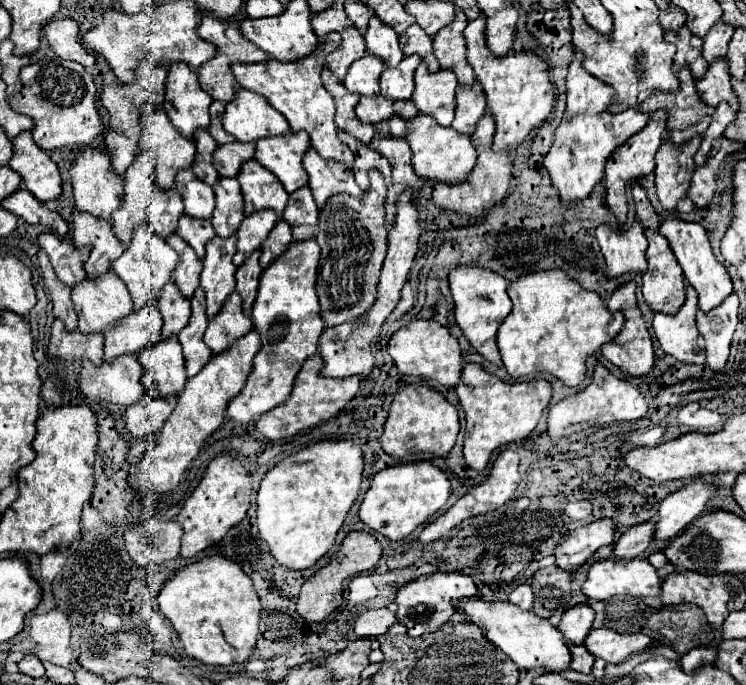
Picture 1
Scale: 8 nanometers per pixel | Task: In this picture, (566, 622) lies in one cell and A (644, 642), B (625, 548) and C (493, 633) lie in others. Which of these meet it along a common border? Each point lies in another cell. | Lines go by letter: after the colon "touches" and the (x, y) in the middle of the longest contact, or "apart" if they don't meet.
A: touches (586, 636)
B: apart
C: touches (562, 634)

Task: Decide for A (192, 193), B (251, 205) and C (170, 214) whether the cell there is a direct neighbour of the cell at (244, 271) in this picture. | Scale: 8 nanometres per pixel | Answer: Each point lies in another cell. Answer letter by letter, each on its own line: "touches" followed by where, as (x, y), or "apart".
A: apart
B: apart
C: apart

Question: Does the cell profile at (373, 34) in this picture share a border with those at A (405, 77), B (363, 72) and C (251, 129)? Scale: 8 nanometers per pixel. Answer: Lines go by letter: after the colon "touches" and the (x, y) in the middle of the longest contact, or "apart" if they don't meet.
A: touches (395, 65)
B: touches (377, 56)
C: apart

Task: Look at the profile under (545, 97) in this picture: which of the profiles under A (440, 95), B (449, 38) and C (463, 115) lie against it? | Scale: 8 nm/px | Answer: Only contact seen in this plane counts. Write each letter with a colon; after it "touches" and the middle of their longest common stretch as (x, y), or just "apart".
A: apart
B: touches (466, 52)
C: touches (483, 93)

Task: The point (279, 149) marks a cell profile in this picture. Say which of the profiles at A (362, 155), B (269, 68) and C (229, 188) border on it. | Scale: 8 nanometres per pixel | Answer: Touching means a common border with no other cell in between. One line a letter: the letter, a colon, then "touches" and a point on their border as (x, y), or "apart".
A: apart
B: touches (305, 132)
C: apart

